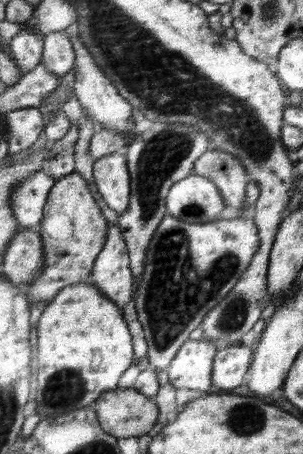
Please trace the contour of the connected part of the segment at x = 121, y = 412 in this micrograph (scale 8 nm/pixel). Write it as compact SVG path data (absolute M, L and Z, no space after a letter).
M130 387L117 390L106 391L91 408L97 412L97 419L102 424L106 432L110 435L116 435L119 438L137 437L148 433L156 419L158 419L158 407L154 405L154 401L142 392Z

